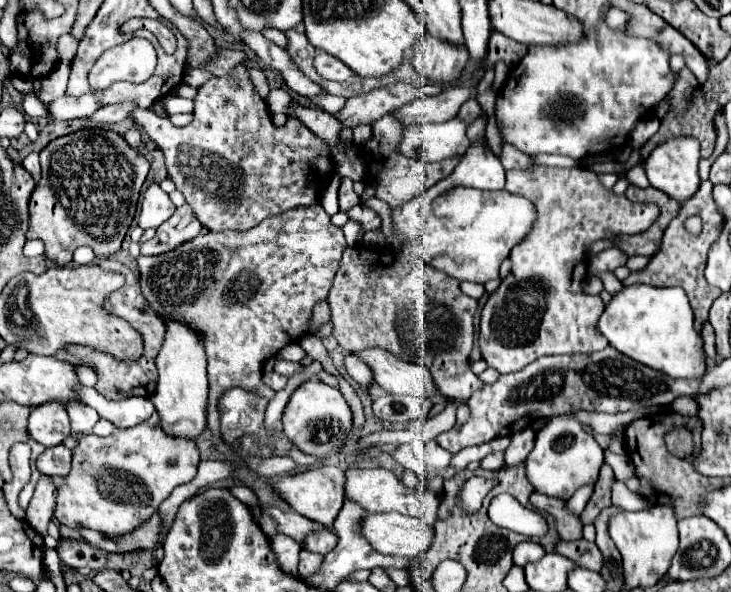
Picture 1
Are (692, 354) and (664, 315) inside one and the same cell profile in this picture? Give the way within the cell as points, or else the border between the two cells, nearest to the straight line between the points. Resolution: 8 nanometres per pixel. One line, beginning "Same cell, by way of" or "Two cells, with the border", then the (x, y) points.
Same cell, by way of (682, 329)

